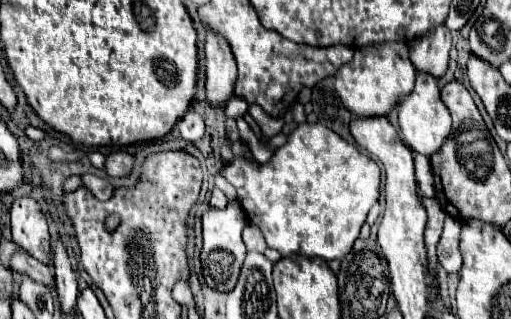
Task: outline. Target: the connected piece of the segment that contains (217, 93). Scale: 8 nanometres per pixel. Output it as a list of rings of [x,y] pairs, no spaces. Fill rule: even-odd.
[[[206,32],[206,96],[212,104],[230,100],[236,82],[236,60],[220,34]]]

